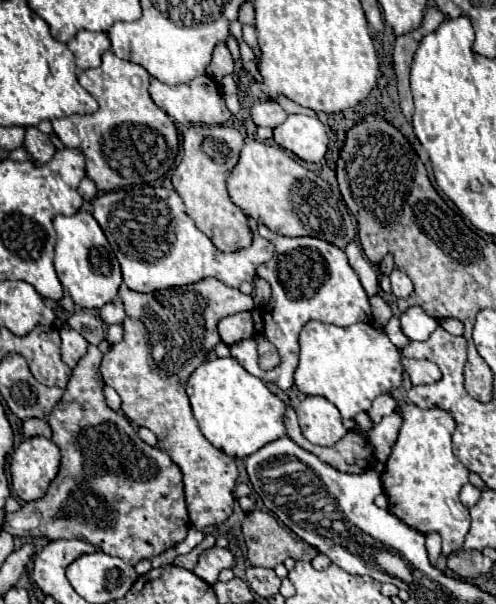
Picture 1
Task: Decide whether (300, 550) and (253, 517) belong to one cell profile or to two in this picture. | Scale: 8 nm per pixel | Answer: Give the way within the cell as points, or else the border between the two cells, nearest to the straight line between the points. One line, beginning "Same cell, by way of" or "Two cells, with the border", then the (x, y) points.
Same cell, by way of (277, 533)

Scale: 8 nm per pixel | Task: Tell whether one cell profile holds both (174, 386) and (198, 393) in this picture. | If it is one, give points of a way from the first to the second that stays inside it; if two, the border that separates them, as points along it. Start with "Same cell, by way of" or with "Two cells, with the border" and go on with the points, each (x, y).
Two cells, with the border (212, 355), (190, 374), (186, 382), (185, 391), (188, 395), (194, 418), (196, 418), (202, 434), (216, 448), (235, 458)

